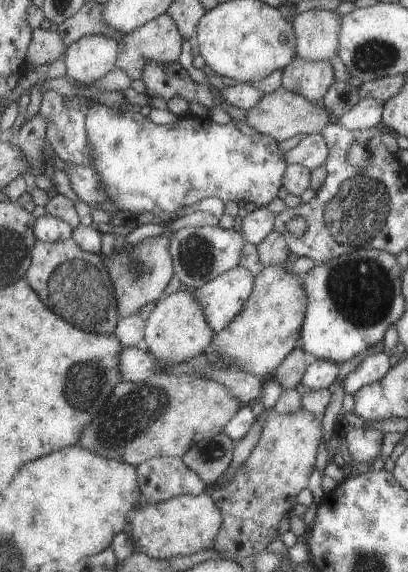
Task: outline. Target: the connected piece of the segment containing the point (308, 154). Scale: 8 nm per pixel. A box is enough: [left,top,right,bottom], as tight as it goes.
[284,135,327,170]

